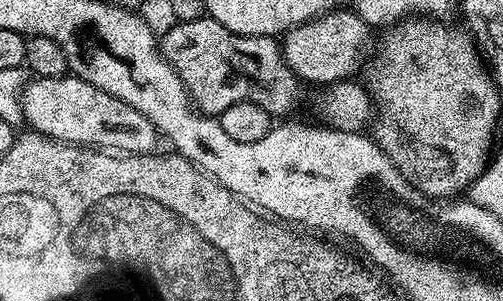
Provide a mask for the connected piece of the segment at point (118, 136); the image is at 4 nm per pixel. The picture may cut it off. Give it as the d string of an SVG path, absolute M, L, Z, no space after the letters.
M72 75L55 79L33 77L21 93L21 116L32 132L68 141L70 145L118 153L151 153L158 148L159 134L147 115Z

